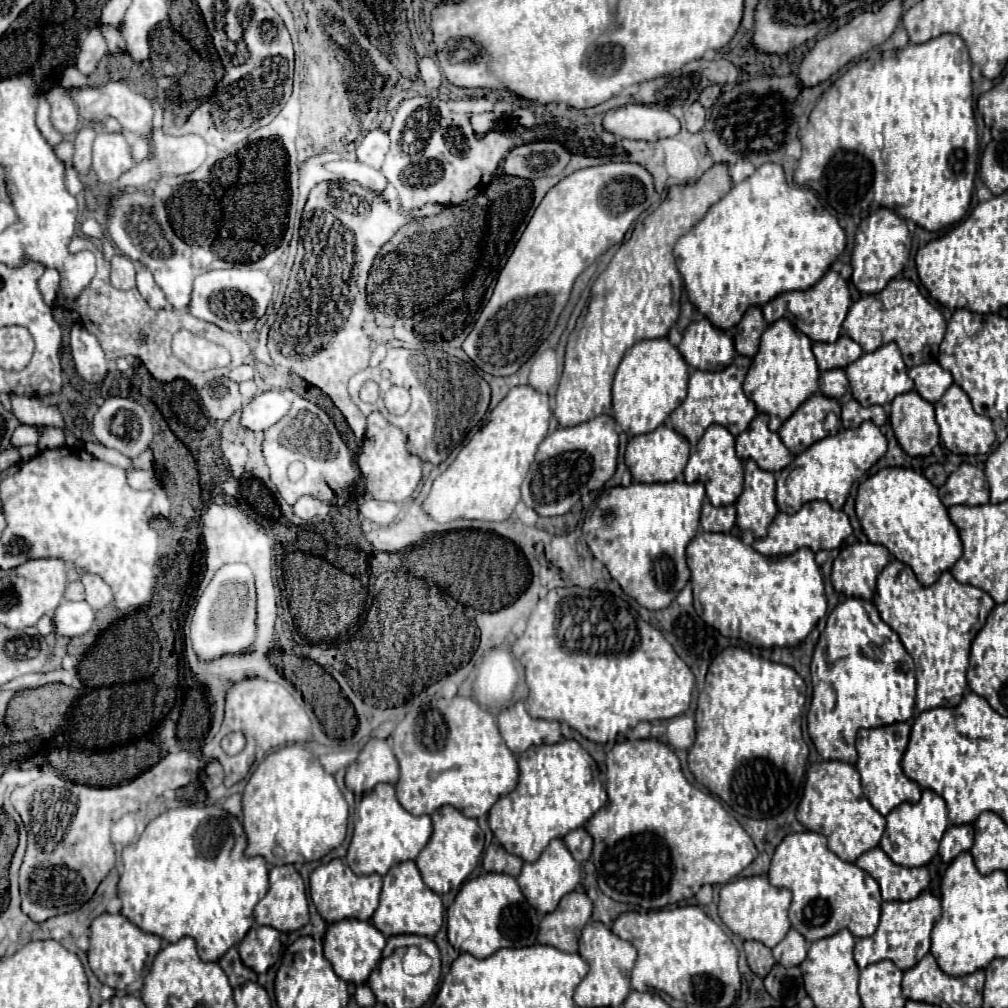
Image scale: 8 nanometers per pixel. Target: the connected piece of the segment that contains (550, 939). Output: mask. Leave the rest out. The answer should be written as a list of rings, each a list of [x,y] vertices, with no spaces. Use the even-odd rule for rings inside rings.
[[[571,891],[561,899],[557,909],[539,923],[537,941],[567,953],[577,953],[577,941],[591,919],[591,901],[585,893]]]

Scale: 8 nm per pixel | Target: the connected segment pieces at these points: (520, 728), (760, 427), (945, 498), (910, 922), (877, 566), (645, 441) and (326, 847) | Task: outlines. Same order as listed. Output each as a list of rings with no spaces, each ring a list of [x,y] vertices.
[[[523,703],[503,709],[497,717],[497,725],[509,751],[521,755],[533,745],[533,719],[525,711]]]
[[[759,413],[737,437],[737,457],[741,461],[753,459],[761,469],[779,473],[783,467],[789,465],[791,455],[777,433],[767,429],[769,417],[765,413]]]
[[[963,463],[955,473],[947,477],[947,483],[939,487],[939,497],[945,507],[989,503],[989,487],[983,471]]]
[[[921,893],[911,901],[883,903],[881,923],[877,931],[867,939],[855,941],[855,963],[859,965],[859,969],[865,969],[869,963],[889,959],[901,971],[907,971],[929,953],[929,933],[939,917],[941,917],[941,901],[931,893]]]
[[[855,543],[843,547],[833,563],[831,583],[835,591],[847,597],[871,601],[875,595],[877,575],[889,563],[889,551],[883,545]]]
[[[661,425],[651,433],[631,437],[625,449],[625,463],[637,483],[671,483],[683,475],[685,463],[689,459],[689,443],[675,429]]]
[[[289,745],[267,755],[253,775],[249,777],[243,791],[243,829],[247,835],[245,857],[263,857],[269,865],[305,863],[317,861],[335,847],[341,845],[347,833],[349,807],[343,799],[333,775],[323,771],[319,759],[303,745]]]

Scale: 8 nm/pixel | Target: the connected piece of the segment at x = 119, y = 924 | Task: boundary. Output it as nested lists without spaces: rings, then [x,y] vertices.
[[[103,913],[91,923],[91,945],[87,951],[89,967],[103,985],[109,985],[119,993],[135,995],[143,987],[143,979],[149,973],[149,967],[159,949],[161,939],[157,935],[143,933],[139,927],[135,927],[119,913]]]

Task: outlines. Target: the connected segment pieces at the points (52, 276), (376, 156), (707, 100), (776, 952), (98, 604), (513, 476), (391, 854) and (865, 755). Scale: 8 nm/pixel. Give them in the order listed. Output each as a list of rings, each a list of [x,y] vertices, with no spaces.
[[[53,267],[45,269],[43,277],[39,279],[39,289],[41,289],[41,293],[43,293],[45,303],[53,303],[55,293],[57,293],[57,287],[59,287],[59,281],[61,281],[61,279],[59,279],[59,271],[57,271],[57,269],[53,269]]]
[[[377,127],[367,133],[367,137],[357,149],[357,157],[359,161],[377,167],[385,159],[387,151],[389,151],[389,133],[383,127]]]
[[[711,85],[711,87],[707,87],[705,91],[701,91],[699,103],[701,103],[705,109],[709,109],[709,107],[717,101],[719,95],[721,95],[721,87],[719,87],[719,85]]]
[[[789,929],[785,939],[773,947],[773,957],[777,963],[783,967],[795,967],[801,965],[803,959],[807,957],[807,947],[805,947],[805,937],[797,933],[795,929]]]
[[[85,573],[85,575],[81,577],[81,581],[83,581],[83,585],[85,585],[85,601],[87,601],[95,611],[105,609],[105,607],[113,601],[111,589],[109,589],[109,585],[107,585],[101,577]]]
[[[529,385],[513,387],[487,419],[489,421],[459,451],[447,471],[433,481],[423,511],[435,523],[451,523],[459,519],[501,523],[515,511],[515,505],[521,499],[519,489],[535,457],[537,445],[547,437],[551,419],[549,397],[537,393]]]
[[[379,783],[373,791],[363,795],[361,803],[355,807],[353,825],[353,839],[345,861],[355,875],[385,875],[397,863],[417,859],[431,837],[431,817],[407,813],[399,805],[393,785],[387,783]]]
[[[893,723],[893,725],[885,725],[885,727],[875,727],[875,729],[861,729],[857,733],[859,759],[857,759],[855,767],[861,775],[861,785],[863,785],[865,797],[881,815],[891,813],[901,803],[917,803],[921,799],[919,785],[909,781],[901,769],[905,747],[909,745],[909,735],[911,735],[909,723]]]

